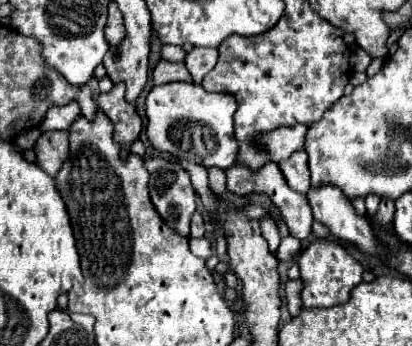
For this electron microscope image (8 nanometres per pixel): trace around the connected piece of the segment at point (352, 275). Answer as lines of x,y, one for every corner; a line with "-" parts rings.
314,240
312,244
308,244
298,260
298,268
300,268
300,278
304,282
302,288
302,308
332,308
338,304
344,304
350,300
350,292
354,290
354,286
358,286
362,282
362,264
346,252
346,248
336,242
336,240

